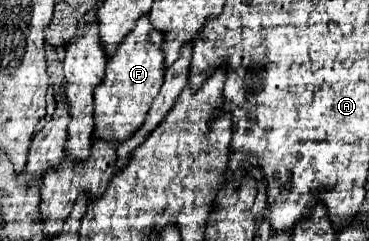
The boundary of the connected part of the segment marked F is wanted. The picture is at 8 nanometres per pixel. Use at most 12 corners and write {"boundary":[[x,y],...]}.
{"boundary":[[147,16],[95,88],[93,138],[135,134],[163,84]]}

